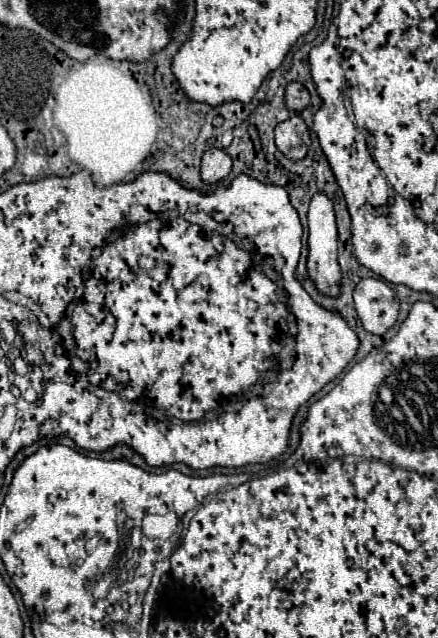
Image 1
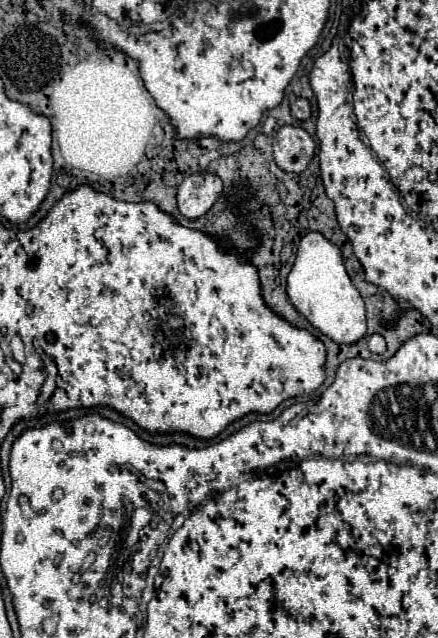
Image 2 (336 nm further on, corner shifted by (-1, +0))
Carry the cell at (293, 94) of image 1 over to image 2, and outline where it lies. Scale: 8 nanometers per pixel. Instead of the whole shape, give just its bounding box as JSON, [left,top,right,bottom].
[291,97,311,121]

